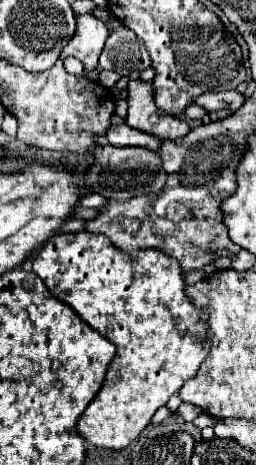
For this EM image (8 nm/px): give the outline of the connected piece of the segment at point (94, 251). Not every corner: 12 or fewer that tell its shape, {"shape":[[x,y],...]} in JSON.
{"shape":[[60,233],[32,261],[116,345],[78,419],[124,449],[210,353],[180,263]]}

